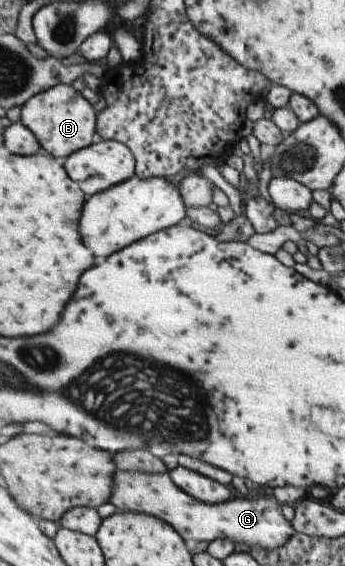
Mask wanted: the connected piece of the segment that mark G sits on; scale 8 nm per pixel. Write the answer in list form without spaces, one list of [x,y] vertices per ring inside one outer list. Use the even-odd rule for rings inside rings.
[[[115,469],[112,474],[113,484],[108,502],[117,511],[145,513],[169,524],[186,544],[209,542],[216,538],[228,538],[243,542],[247,546],[258,546],[263,550],[273,550],[282,545],[294,532],[291,523],[283,517],[279,504],[273,496],[263,494],[253,499],[235,498],[217,504],[199,502],[182,490],[179,490],[168,473],[144,473],[141,471],[124,471]]]

